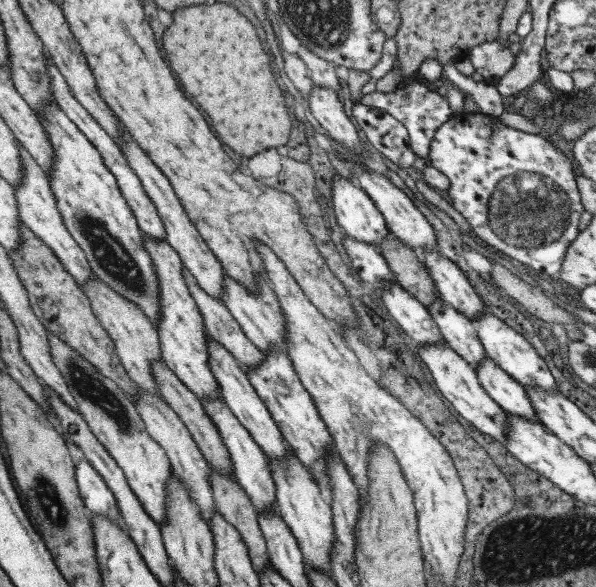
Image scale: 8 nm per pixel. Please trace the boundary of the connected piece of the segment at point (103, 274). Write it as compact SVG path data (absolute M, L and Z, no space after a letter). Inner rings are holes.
M47 104L42 114L37 115L54 149L52 168L46 173L51 191L57 200L65 228L81 246L88 259L90 269L101 281L109 284L118 294L124 295L130 302L135 302L155 326L160 320L158 298L158 277L154 270L149 252L144 246L144 234L133 215L129 204L119 189L116 177L109 171L97 148L85 137L85 134L65 115L57 104Z

